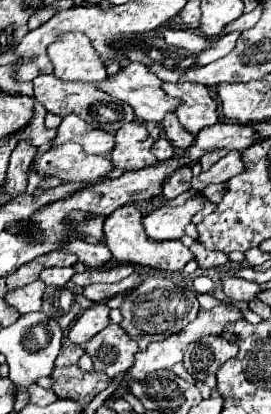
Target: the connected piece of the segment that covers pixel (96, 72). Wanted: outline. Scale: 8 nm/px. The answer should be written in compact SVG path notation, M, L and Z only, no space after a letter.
M68 32L48 48L54 64L54 76L64 82L100 82L106 78L106 66L82 32Z

